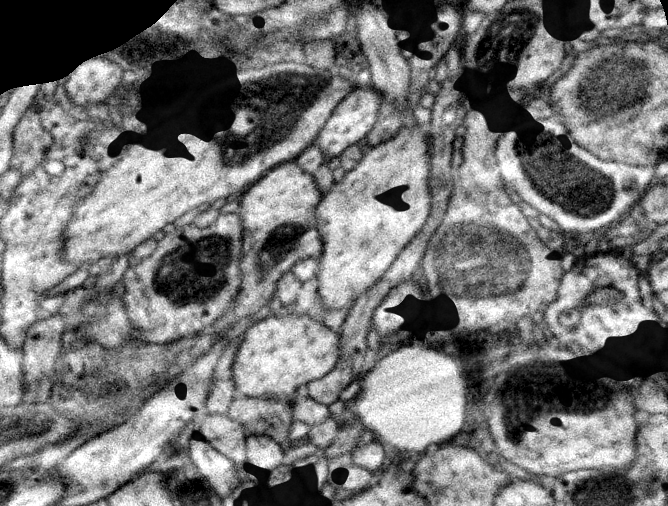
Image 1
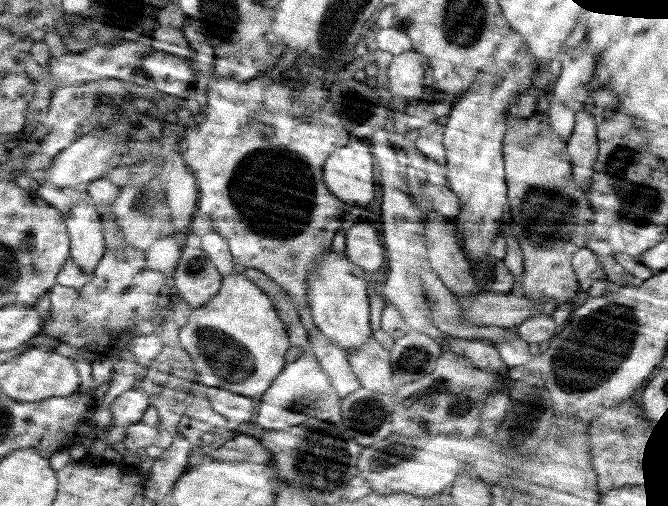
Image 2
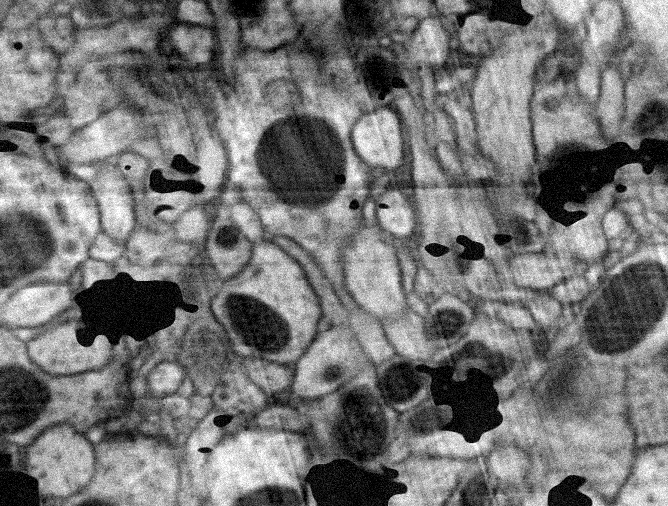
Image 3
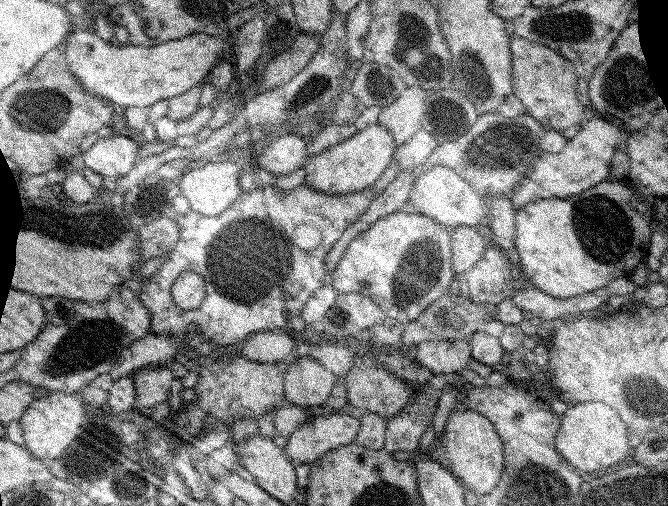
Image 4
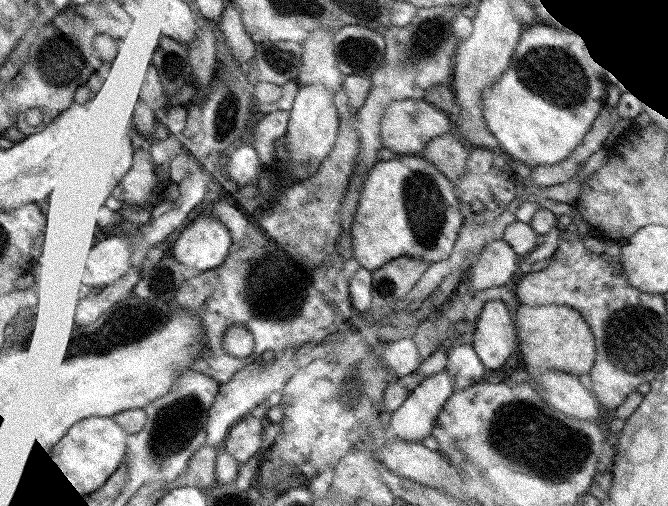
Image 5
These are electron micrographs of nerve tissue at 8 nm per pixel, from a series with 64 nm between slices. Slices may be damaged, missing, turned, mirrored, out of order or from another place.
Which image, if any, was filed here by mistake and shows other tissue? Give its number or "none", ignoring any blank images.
1

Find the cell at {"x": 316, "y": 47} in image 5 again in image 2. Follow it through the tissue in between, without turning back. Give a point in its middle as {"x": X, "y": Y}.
{"x": 371, "y": 361}

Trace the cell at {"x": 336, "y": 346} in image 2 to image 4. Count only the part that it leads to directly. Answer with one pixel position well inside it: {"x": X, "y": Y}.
{"x": 413, "y": 153}

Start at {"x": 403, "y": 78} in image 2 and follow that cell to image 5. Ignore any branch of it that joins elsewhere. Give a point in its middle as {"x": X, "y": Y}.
{"x": 106, "y": 262}

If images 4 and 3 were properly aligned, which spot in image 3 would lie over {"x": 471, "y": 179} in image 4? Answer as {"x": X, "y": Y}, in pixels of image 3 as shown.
{"x": 338, "y": 394}

